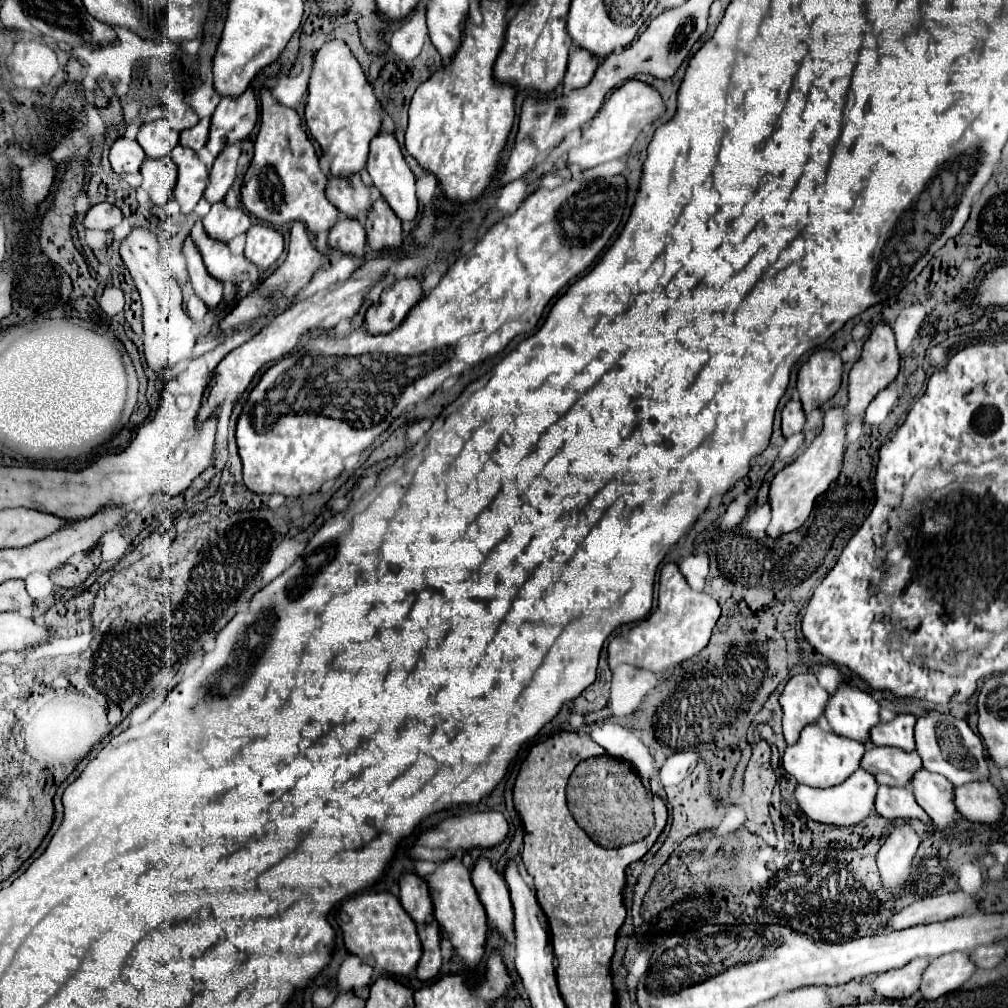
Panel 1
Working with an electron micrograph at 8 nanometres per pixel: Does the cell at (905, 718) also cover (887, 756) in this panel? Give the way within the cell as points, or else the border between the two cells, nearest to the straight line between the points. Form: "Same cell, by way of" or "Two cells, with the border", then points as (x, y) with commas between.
Two cells, with the border (869, 745), (898, 747), (899, 749), (905, 751), (916, 750)

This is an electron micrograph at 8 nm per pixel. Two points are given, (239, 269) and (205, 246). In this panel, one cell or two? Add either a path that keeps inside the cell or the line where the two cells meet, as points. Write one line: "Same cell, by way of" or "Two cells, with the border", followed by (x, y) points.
Same cell, by way of (222, 264)

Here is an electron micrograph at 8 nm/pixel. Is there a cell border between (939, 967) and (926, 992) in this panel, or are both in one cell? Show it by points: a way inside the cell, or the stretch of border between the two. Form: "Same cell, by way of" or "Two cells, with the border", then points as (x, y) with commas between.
Same cell, by way of (939, 982)

